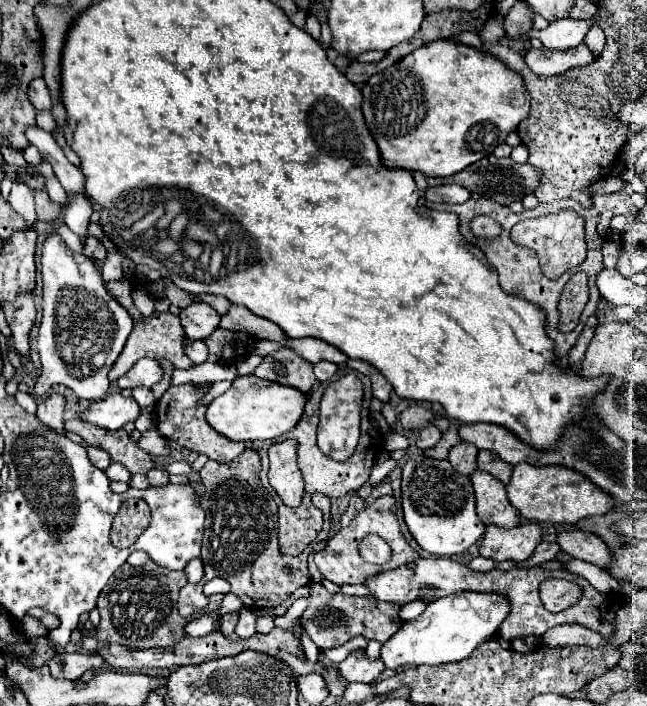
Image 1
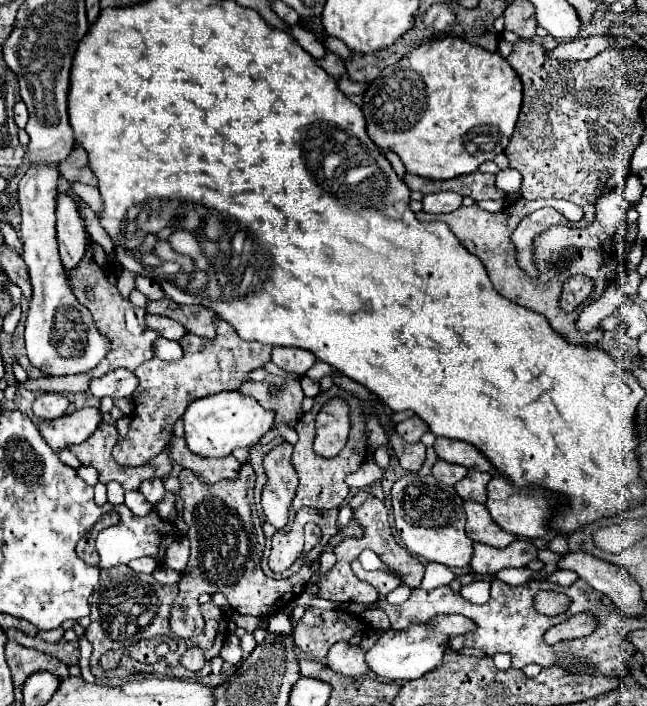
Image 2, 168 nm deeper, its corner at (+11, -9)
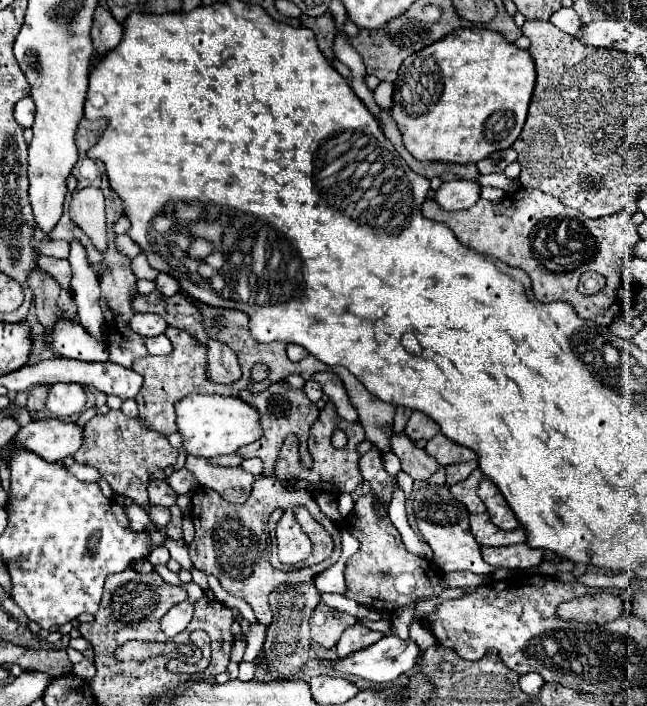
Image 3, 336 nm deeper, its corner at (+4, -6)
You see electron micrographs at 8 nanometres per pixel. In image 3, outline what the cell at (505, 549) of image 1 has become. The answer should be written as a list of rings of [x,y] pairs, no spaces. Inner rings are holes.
[[[525,543],[509,547],[481,547],[483,559],[495,569],[529,569],[543,561],[543,549],[531,549]]]

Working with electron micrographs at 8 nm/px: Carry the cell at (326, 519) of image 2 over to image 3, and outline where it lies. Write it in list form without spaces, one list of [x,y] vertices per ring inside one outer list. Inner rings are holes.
[[[259,477],[253,485],[251,497],[243,505],[231,505],[219,493],[215,493],[211,489],[199,489],[191,501],[193,501],[193,521],[195,521],[195,539],[189,545],[191,563],[197,569],[205,569],[207,573],[217,575],[217,579],[221,581],[221,587],[225,591],[231,589],[231,595],[241,597],[245,603],[249,603],[257,621],[265,627],[271,625],[271,609],[269,609],[267,597],[273,591],[273,587],[277,587],[281,583],[289,583],[289,581],[291,583],[311,581],[311,577],[329,569],[341,557],[341,531],[333,521],[329,521],[319,511],[319,505],[315,503],[313,495],[305,489],[297,489],[297,491],[287,489],[281,485],[281,481],[277,481],[273,477]],[[293,503],[303,503],[313,513],[317,523],[321,523],[333,537],[335,549],[333,549],[331,557],[325,559],[323,563],[287,573],[287,571],[273,569],[273,565],[269,561],[271,541],[269,541],[267,519],[271,517],[271,513],[275,509],[279,509],[279,507],[289,509],[289,507],[293,507]]]

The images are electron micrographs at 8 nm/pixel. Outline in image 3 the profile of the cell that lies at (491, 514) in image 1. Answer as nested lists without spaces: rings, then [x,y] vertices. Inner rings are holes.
[[[487,513],[471,515],[471,533],[479,545],[487,545],[487,547],[517,545],[517,543],[525,543],[525,539],[527,539],[527,535],[521,527],[519,527],[519,533],[509,533],[509,531],[495,527]]]

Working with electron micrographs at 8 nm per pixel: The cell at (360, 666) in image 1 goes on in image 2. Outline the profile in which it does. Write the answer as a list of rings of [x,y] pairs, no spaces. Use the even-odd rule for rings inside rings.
[[[336,642],[330,652],[328,652],[328,666],[336,672],[336,674],[342,674],[342,676],[348,676],[348,678],[364,678],[370,668],[364,660],[364,652],[356,646],[350,646],[348,642]]]

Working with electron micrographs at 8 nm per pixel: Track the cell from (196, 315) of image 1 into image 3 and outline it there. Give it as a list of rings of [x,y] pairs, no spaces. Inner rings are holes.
[[[135,313],[135,317],[131,317],[129,325],[141,337],[155,337],[167,329],[167,323],[163,321],[163,317],[153,315],[153,313]]]

